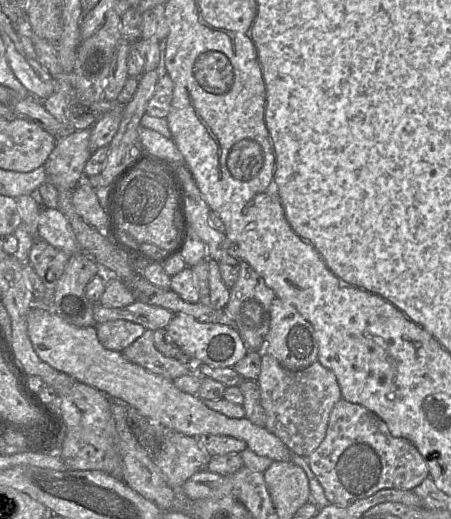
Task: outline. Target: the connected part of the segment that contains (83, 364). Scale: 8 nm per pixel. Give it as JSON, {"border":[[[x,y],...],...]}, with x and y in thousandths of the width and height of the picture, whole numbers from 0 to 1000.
{"border":[[[78,588],[60,607],[60,642],[82,686],[111,707],[228,755],[266,767],[308,798],[370,827],[415,840],[448,836],[512,840],[539,848],[548,863],[605,888],[645,888],[645,867],[588,823],[563,819],[545,803],[510,805],[461,786],[441,763],[397,751],[384,732],[337,719],[275,690],[268,678],[239,674],[215,649],[213,628],[169,630],[131,611],[113,593]]]}

